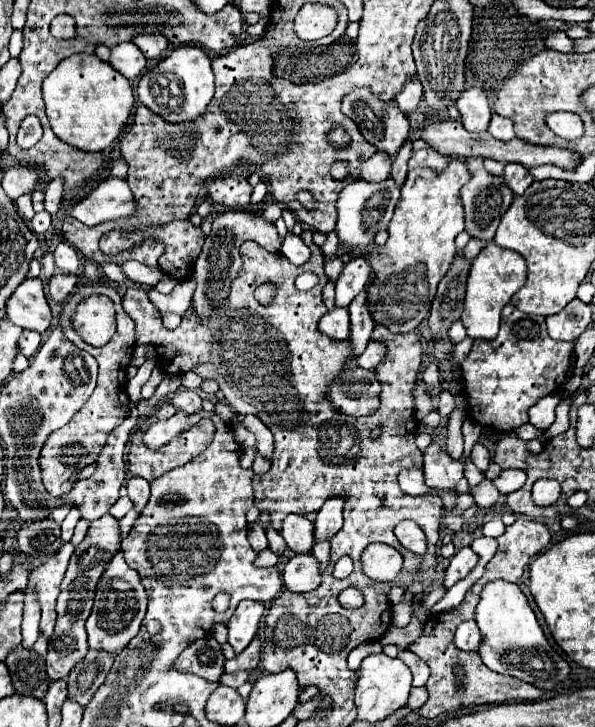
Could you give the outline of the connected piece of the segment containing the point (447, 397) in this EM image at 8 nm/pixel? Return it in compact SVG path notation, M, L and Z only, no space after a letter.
M442 390L440 392L437 410L443 418L447 418L455 410L455 398L449 391Z

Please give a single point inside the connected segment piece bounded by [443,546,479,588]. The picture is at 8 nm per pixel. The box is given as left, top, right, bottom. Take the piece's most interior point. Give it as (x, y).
(465, 559)

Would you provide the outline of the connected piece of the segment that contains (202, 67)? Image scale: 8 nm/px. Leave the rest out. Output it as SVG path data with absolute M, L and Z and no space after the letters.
M181 46L161 60L153 70L141 76L137 84L137 96L151 112L159 114L171 124L195 120L205 114L215 92L214 74L209 56L197 46Z

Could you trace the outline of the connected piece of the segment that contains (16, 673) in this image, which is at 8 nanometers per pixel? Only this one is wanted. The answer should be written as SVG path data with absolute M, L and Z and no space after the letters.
M17 646L9 658L5 660L13 688L21 696L33 696L37 700L43 700L49 688L47 672L45 672L45 660L37 656L33 650L25 650Z

